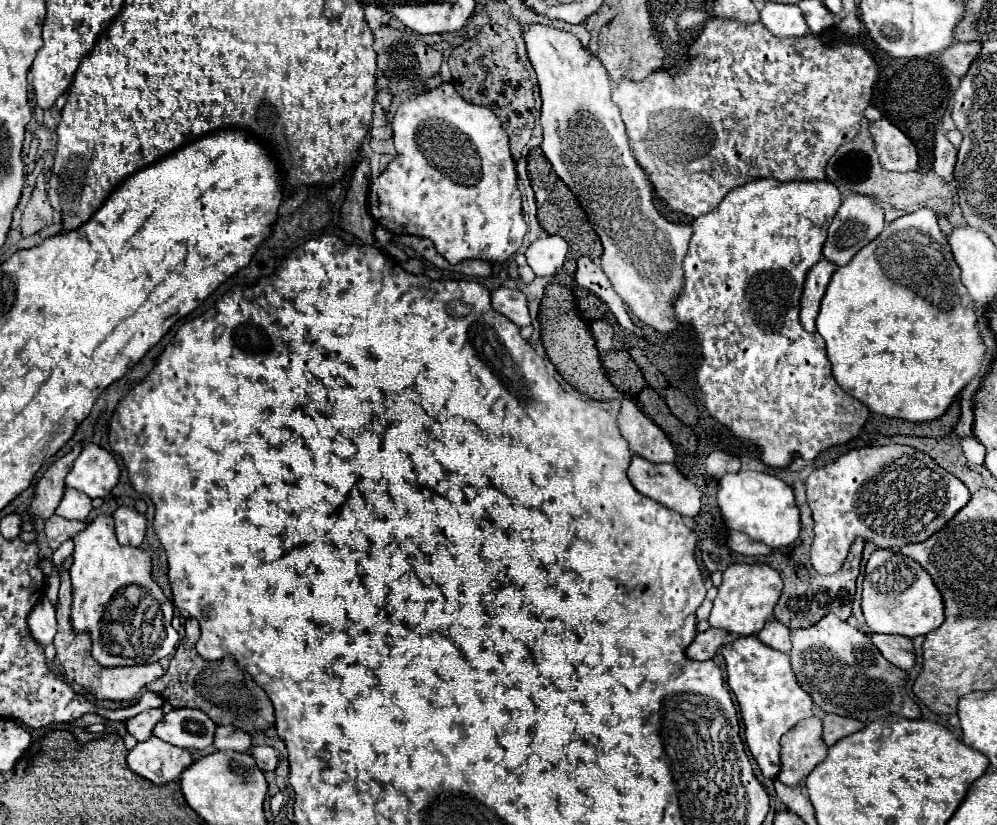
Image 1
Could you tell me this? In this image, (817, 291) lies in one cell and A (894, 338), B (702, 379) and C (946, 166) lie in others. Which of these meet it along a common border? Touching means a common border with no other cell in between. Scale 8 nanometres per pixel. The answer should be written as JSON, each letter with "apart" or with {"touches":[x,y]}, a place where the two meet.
{"A":{"touches":[822,298]},"B":{"touches":[801,297]},"C":"apart"}

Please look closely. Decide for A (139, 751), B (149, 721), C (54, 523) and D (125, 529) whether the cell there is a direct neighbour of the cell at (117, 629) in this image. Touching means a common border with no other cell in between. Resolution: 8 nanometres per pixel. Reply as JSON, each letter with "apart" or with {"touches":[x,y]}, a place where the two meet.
{"A":"apart","B":"apart","C":{"touches":[80,530]},"D":{"touches":[117,539]}}

